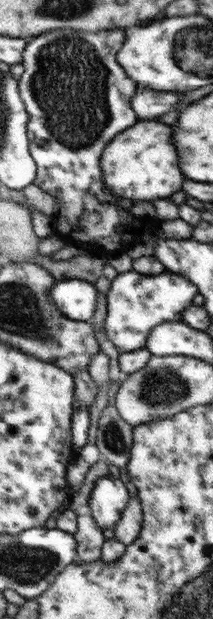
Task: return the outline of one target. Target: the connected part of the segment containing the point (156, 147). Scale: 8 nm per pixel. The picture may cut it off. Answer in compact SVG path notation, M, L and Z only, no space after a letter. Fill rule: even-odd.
M139 122L137 126L119 134L105 149L101 161L104 168L104 183L119 199L161 200L169 198L183 188L185 174L179 164L179 152L173 138L173 126L161 122Z

